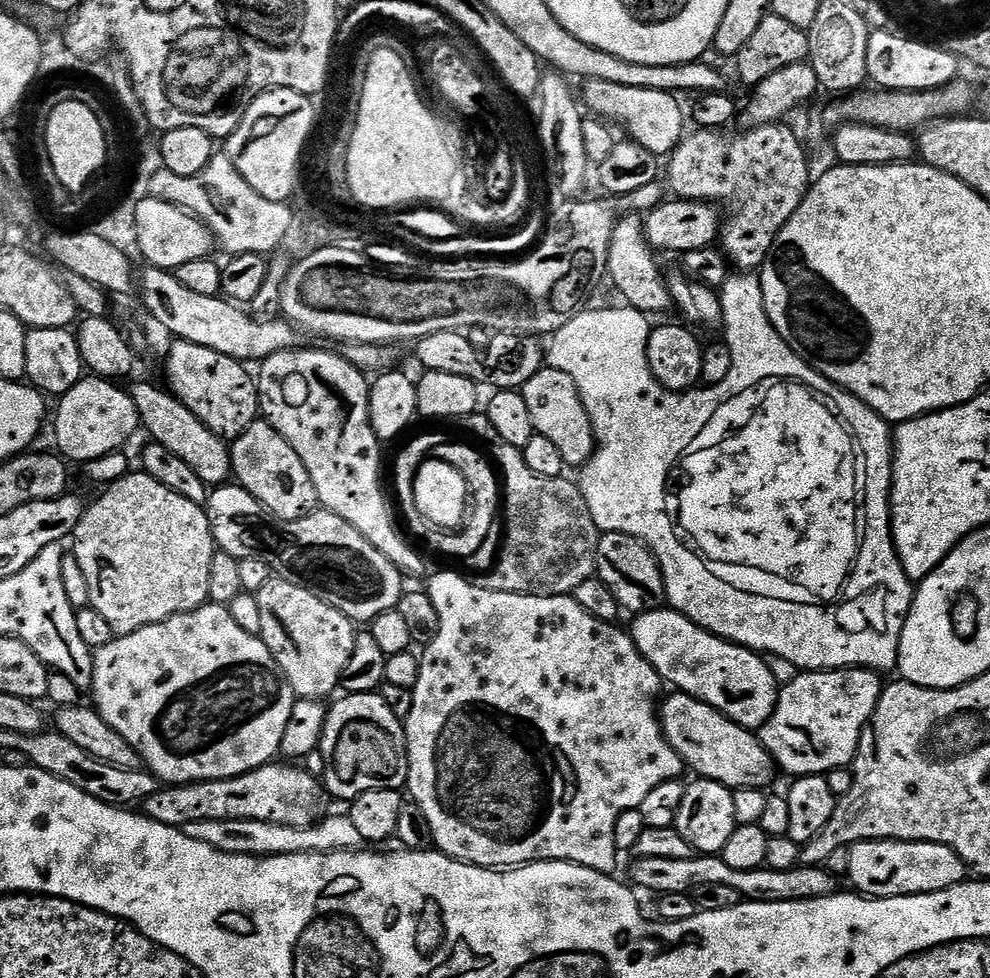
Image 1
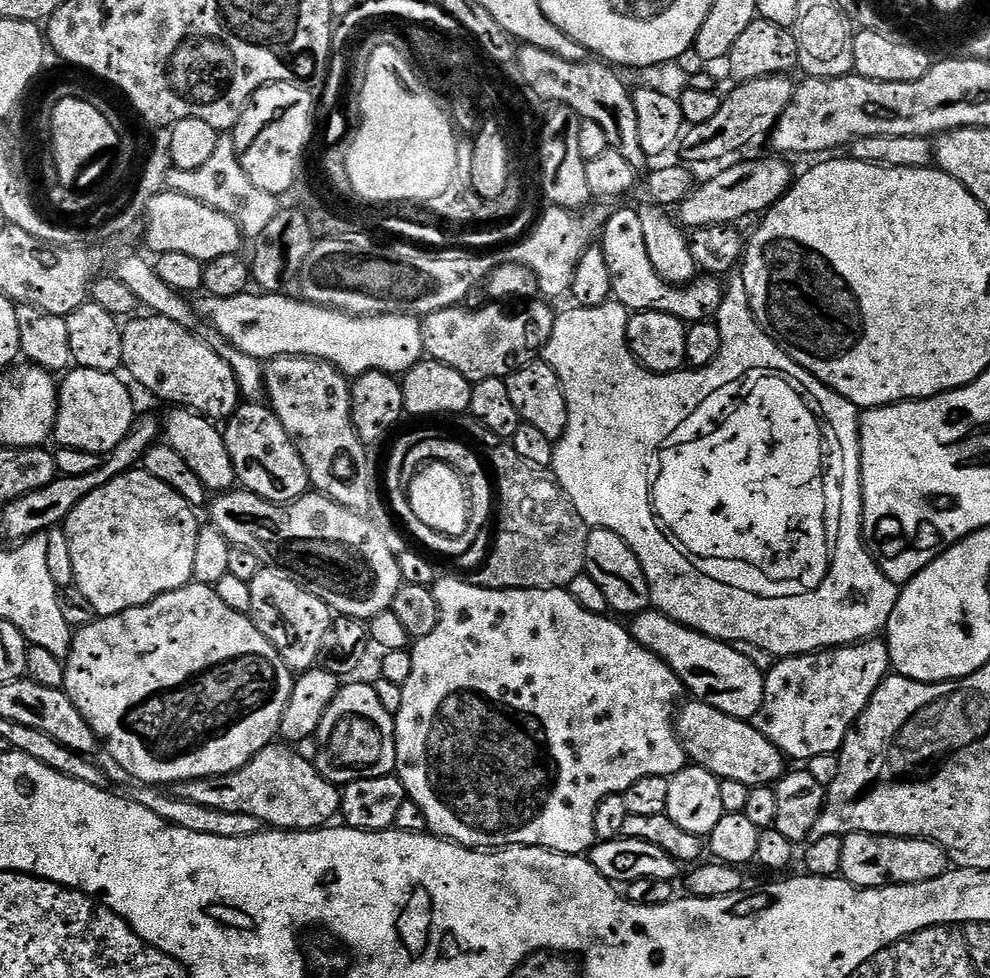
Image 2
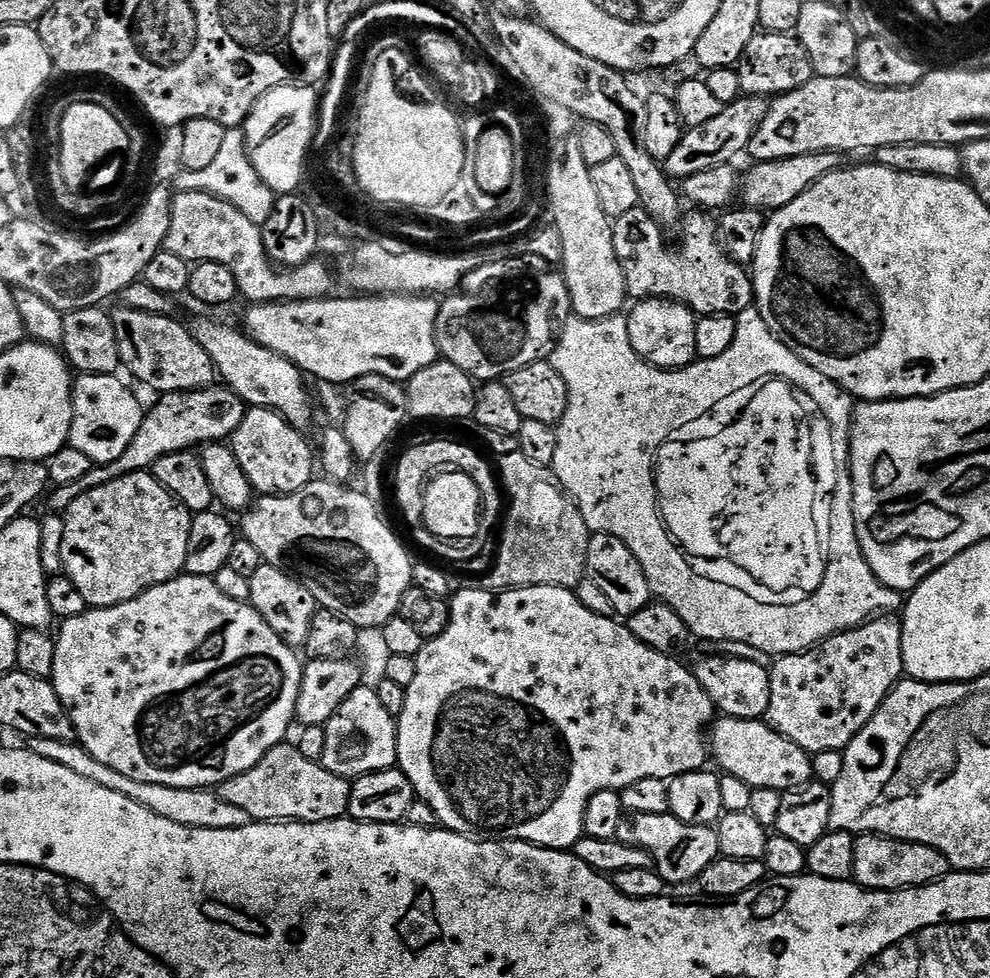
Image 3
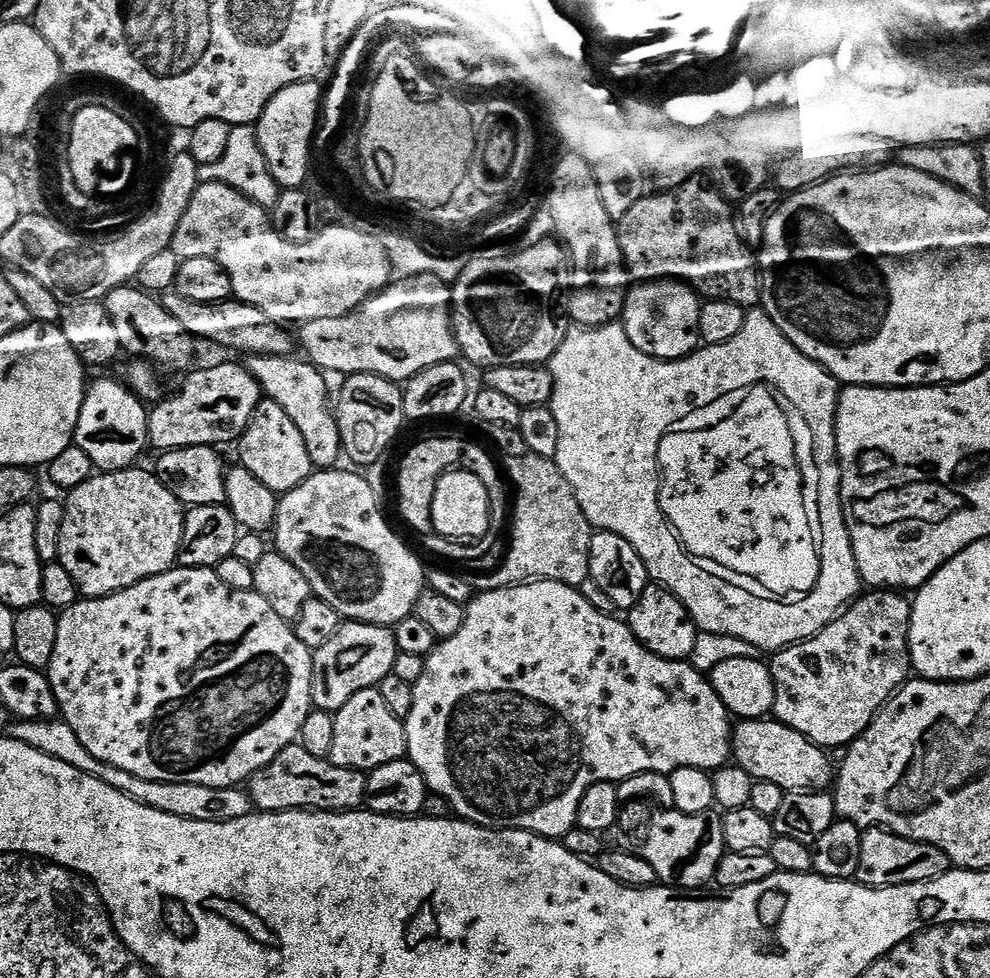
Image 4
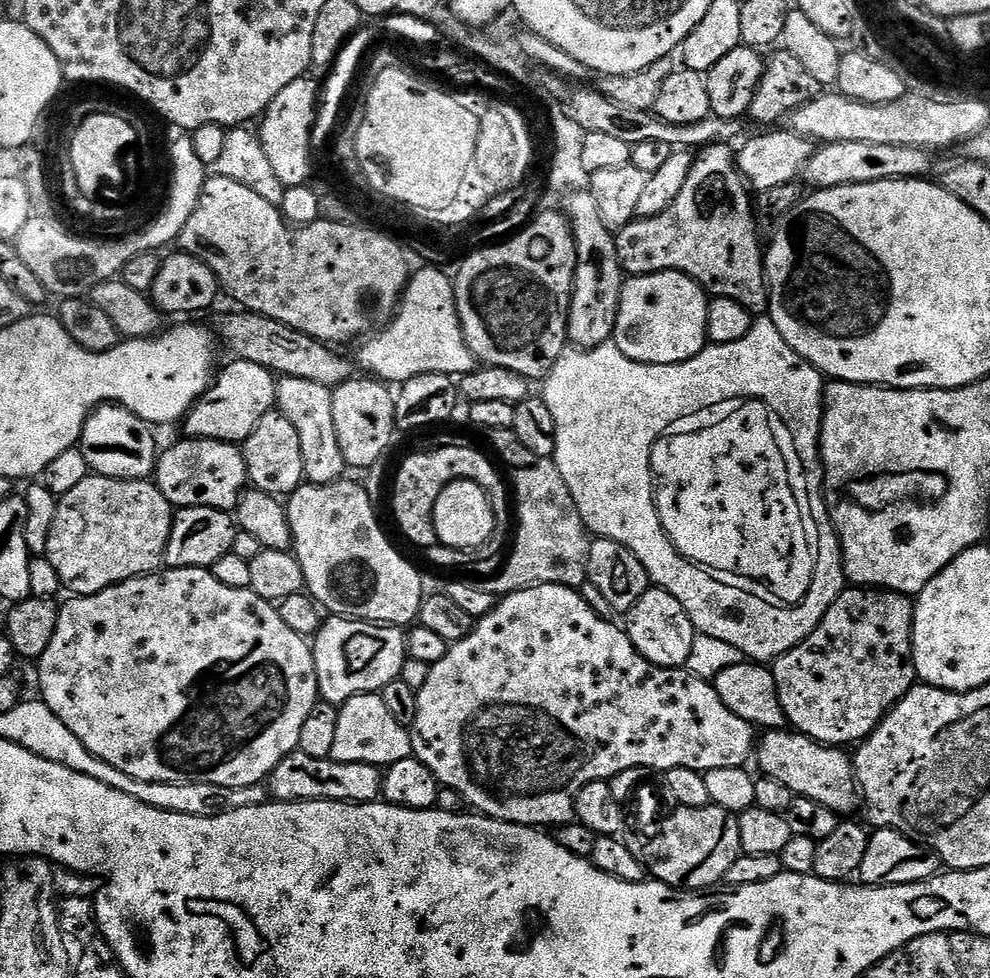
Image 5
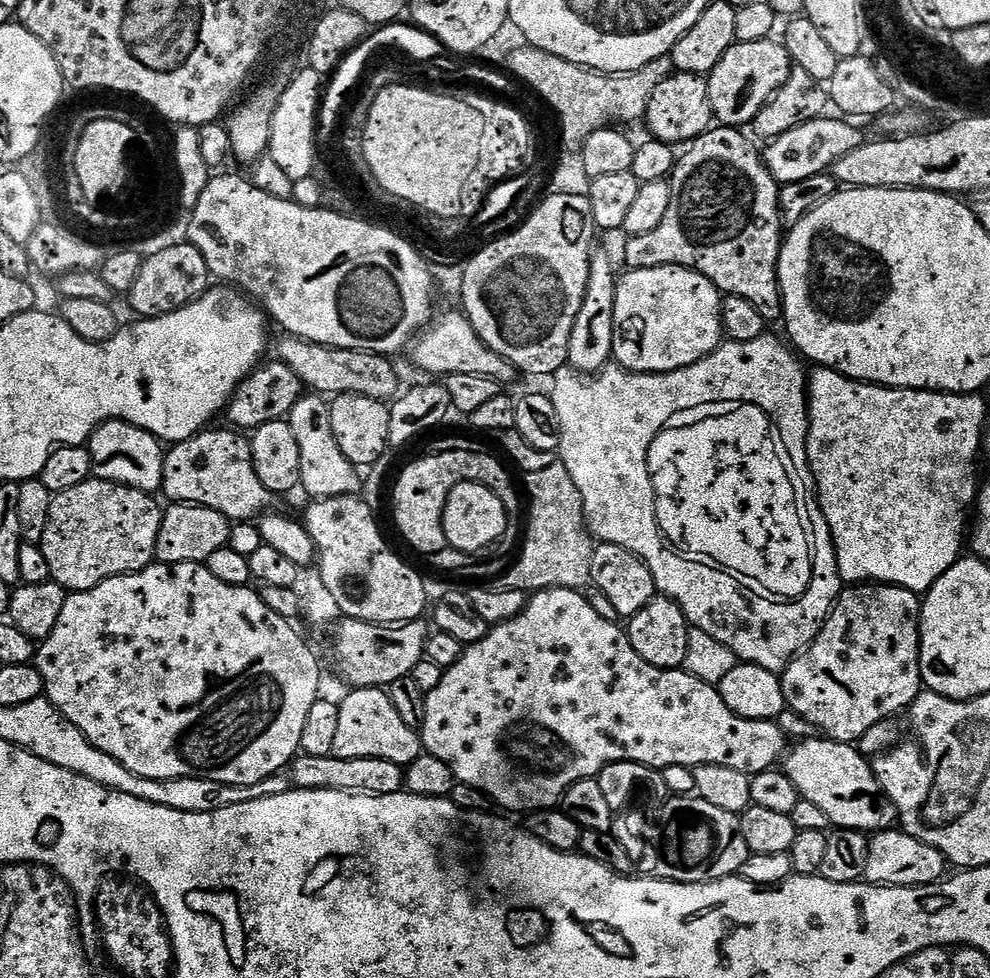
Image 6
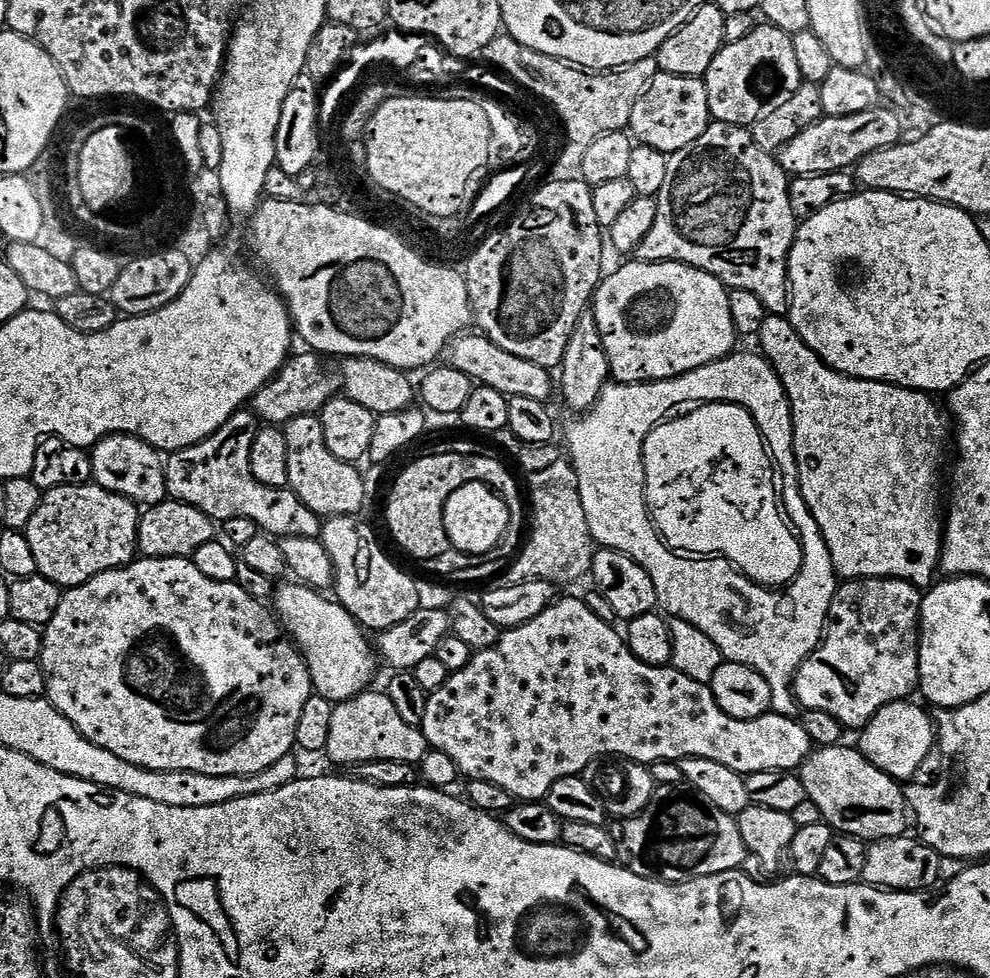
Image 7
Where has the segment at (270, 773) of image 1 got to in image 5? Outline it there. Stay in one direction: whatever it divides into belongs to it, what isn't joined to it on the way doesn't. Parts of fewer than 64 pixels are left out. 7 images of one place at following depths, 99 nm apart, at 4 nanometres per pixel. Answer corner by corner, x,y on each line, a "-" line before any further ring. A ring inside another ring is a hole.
294,751
273,770
266,781
271,799
276,802
293,800
347,800
366,804
380,796
382,772
377,765
358,762
338,762
334,759
319,760
302,751

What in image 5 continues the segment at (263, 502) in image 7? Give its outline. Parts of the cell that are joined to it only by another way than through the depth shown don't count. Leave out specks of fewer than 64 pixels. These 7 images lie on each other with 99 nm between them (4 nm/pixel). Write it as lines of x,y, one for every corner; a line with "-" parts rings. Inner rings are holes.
180,438
177,444
159,453
156,461
154,482
158,490
173,506
173,509
186,507
212,507
218,511
231,513
240,500
240,493
245,491
249,483
244,453
237,445
227,444
221,440
197,440
195,438

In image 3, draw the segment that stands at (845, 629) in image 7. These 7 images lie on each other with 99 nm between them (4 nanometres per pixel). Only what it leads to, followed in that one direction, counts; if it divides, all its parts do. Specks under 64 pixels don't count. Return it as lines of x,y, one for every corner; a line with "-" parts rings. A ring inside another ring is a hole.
881,614
867,624
860,624
856,628
832,636
829,640
823,640
821,644
809,648
806,652
779,657
770,671
772,697
766,713
767,723
810,754
836,751
839,753
847,748
852,739
869,724
872,715
879,710
889,692
905,675
901,621
892,619
896,618

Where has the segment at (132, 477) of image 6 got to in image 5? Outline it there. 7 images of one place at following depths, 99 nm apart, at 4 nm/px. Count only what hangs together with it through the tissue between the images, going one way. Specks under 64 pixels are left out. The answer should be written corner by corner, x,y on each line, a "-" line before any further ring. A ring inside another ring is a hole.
102,404
94,408
84,424
78,445
89,469
97,476
115,480
146,480
155,473
158,459
153,425
120,404

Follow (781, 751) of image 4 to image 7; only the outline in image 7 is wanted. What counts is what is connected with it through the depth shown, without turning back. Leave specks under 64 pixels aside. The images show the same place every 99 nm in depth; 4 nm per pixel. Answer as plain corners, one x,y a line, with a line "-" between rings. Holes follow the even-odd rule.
817,747
798,769
802,786
806,786
808,799
814,802
814,806
818,806
818,810
822,810
824,823
832,825
837,833
856,836
865,842
889,840
905,835
910,828
910,809
905,789
895,778
887,776
885,772
878,770
878,766
871,764
860,753
859,747
844,747

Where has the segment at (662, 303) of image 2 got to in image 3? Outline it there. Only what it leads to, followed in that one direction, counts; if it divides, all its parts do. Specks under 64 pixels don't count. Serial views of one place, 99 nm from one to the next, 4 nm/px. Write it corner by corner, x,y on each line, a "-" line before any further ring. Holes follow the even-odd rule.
637,206
630,210
630,214
615,217
612,225
614,250
624,271
629,297
637,301
649,298
679,300
691,308
697,317
714,314
737,317
753,307
752,277
725,252
718,239
717,225
712,225
708,217
711,215
700,210
693,213
689,220
687,217
683,221
684,245
673,256
664,241
665,229
646,209
-
672,264
676,267
673,272

